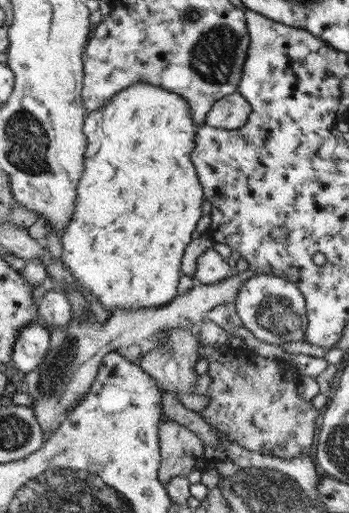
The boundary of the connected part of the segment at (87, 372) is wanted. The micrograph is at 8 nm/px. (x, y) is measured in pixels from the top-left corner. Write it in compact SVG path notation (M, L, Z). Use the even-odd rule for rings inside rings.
M246 267L244 271L228 275L215 284L198 284L189 289L185 295L174 297L164 307L156 309L130 309L120 311L114 309L101 322L91 312L85 318L72 315L63 328L49 329L47 352L40 363L27 374L24 374L23 391L30 397L30 406L38 425L43 431L44 441L54 432L54 419L68 412L68 407L81 401L92 385L102 358L111 351L119 353L124 359L138 364L139 359L151 349L159 345L161 339L169 337L169 329L180 327L195 329L204 315L220 304L235 302L236 292L249 277L257 275L257 271Z

